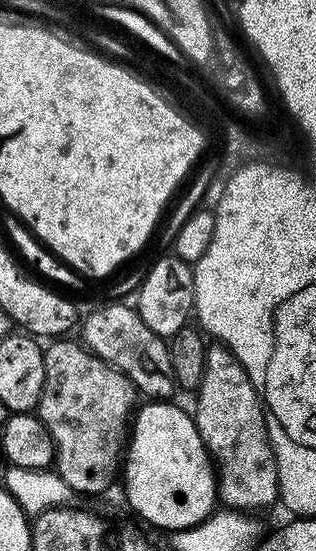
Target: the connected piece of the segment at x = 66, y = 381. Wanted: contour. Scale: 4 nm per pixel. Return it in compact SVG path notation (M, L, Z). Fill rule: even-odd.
M65 338L52 341L45 352L45 386L42 388L37 415L49 430L55 448L55 471L76 495L95 496L108 490L118 477L129 438L137 389L123 372L97 358L78 341Z

